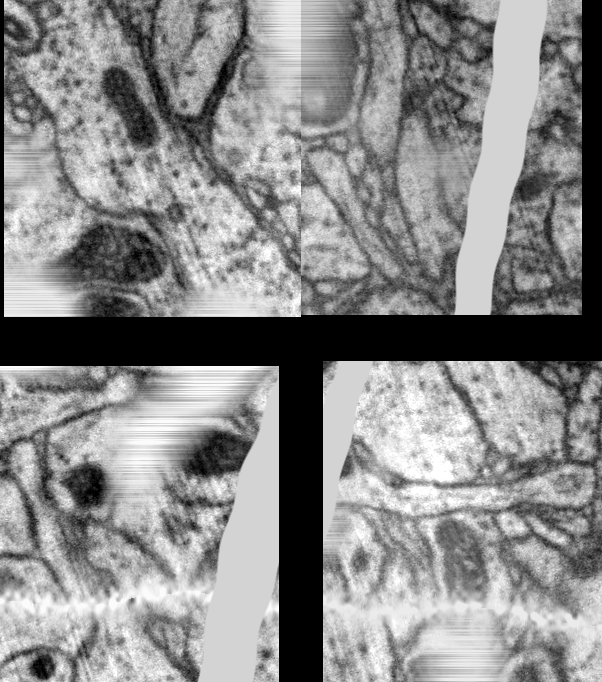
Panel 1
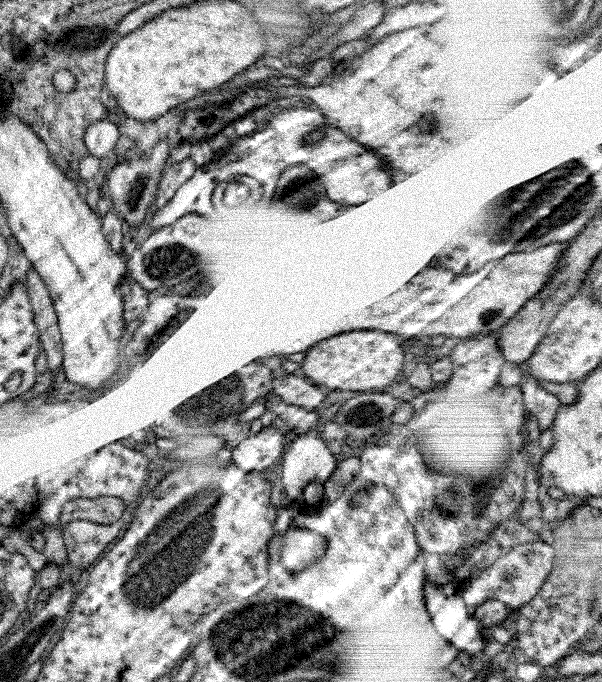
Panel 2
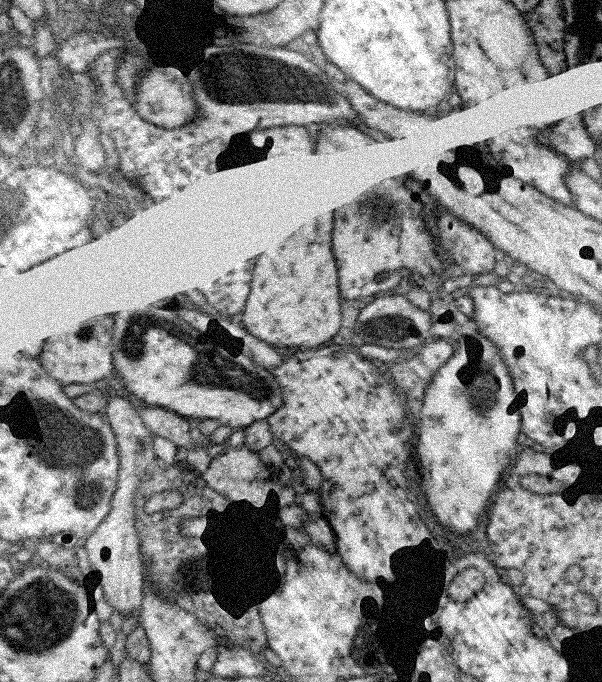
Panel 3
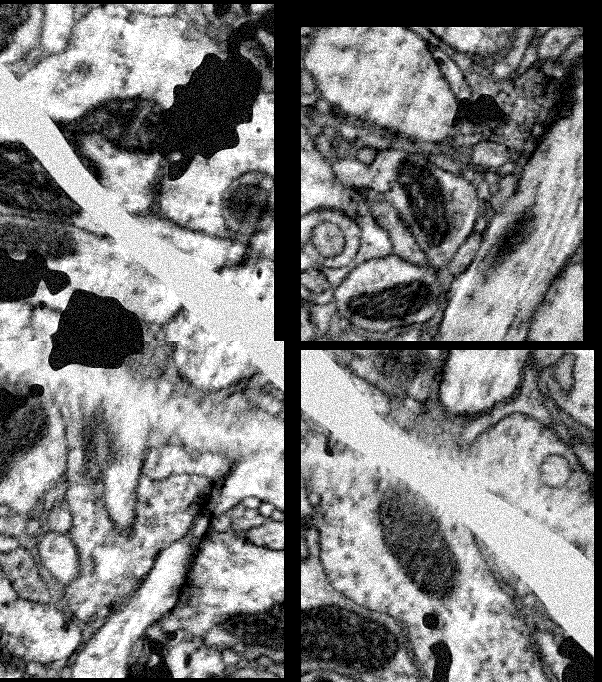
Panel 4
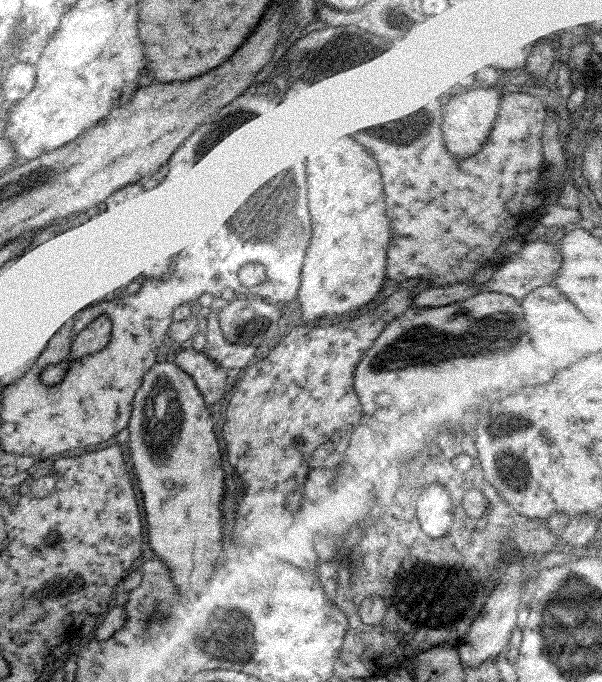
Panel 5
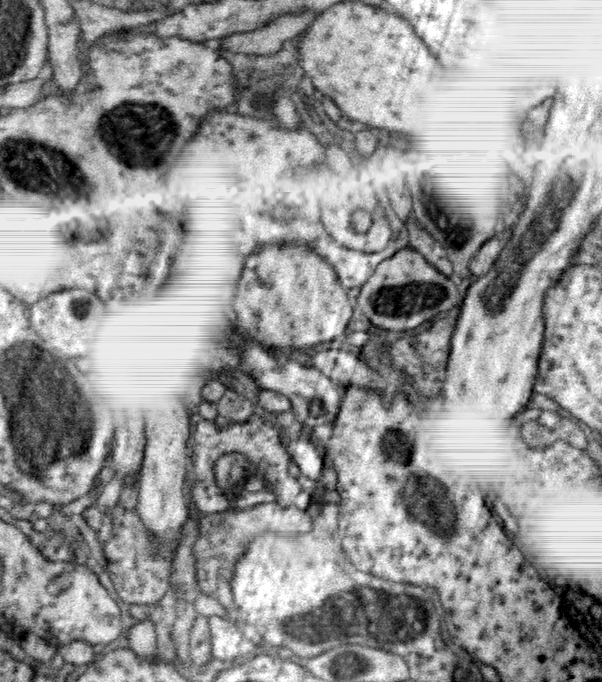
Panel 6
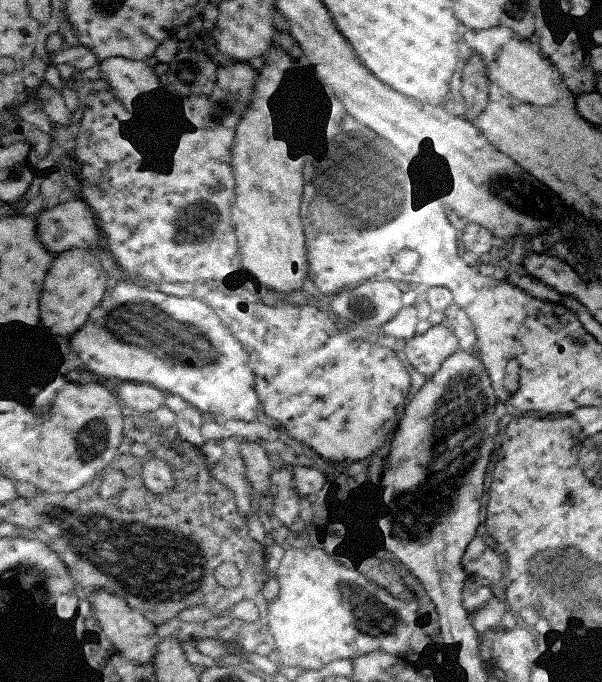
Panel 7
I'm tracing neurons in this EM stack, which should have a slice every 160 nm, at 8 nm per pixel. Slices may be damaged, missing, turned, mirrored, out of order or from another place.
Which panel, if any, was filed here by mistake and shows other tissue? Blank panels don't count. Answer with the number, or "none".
none

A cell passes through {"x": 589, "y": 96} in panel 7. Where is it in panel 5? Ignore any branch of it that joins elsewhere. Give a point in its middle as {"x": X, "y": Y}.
{"x": 20, "y": 82}

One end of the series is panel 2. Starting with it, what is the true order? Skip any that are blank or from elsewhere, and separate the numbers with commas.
2, 4, 6, 1, 3, 5, 7

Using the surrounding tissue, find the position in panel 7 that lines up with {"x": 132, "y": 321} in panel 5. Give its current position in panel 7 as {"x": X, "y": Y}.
{"x": 496, "y": 294}

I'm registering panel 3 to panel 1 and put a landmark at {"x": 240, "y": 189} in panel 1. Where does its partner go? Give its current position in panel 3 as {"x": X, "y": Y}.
{"x": 510, "y": 566}

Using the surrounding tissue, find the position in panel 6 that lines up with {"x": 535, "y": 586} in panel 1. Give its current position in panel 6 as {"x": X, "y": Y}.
{"x": 520, "y": 217}

